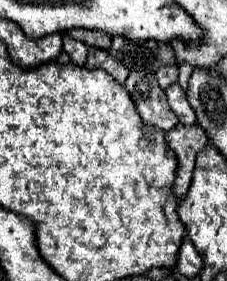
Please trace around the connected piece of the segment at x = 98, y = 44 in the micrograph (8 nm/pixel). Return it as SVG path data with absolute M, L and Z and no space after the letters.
M71 30L67 34L71 38L75 38L75 40L83 40L91 48L103 48L103 50L107 50L111 46L111 36L105 36L105 34L95 32L95 30Z

